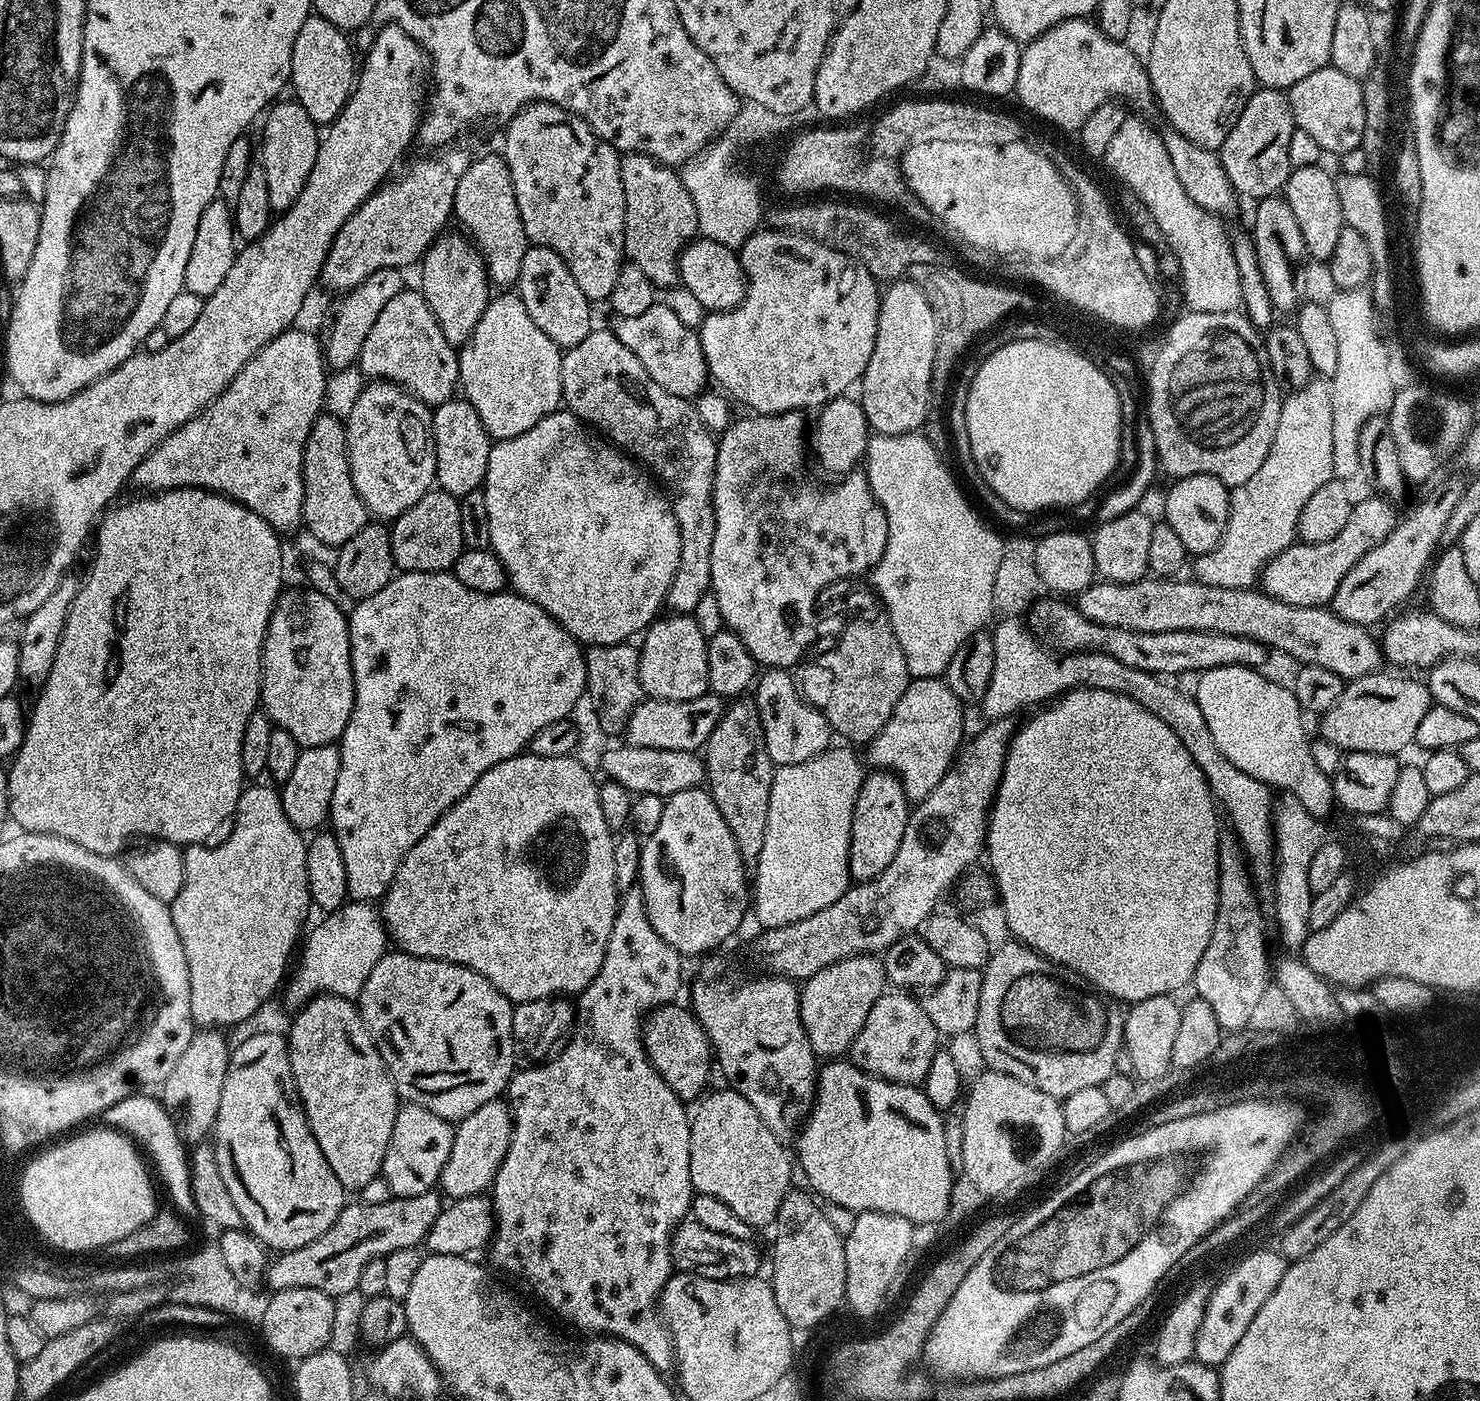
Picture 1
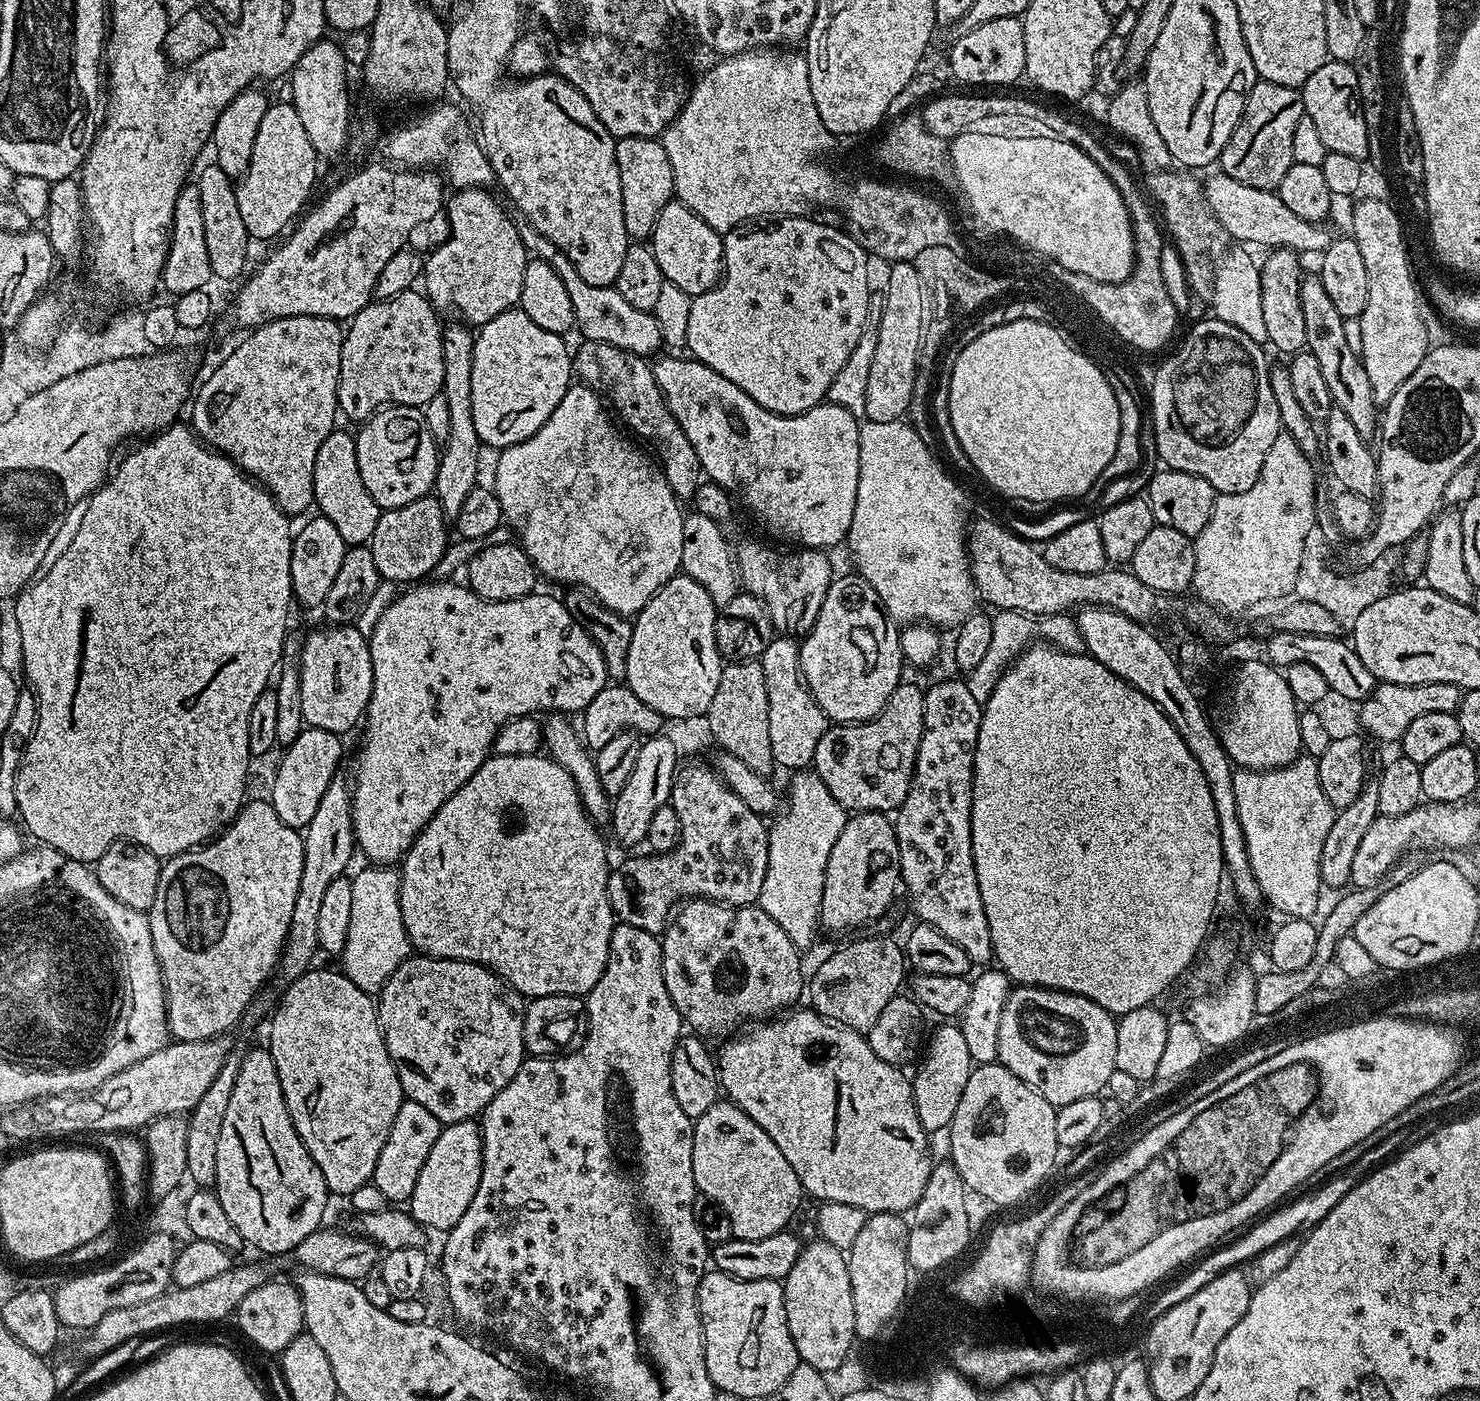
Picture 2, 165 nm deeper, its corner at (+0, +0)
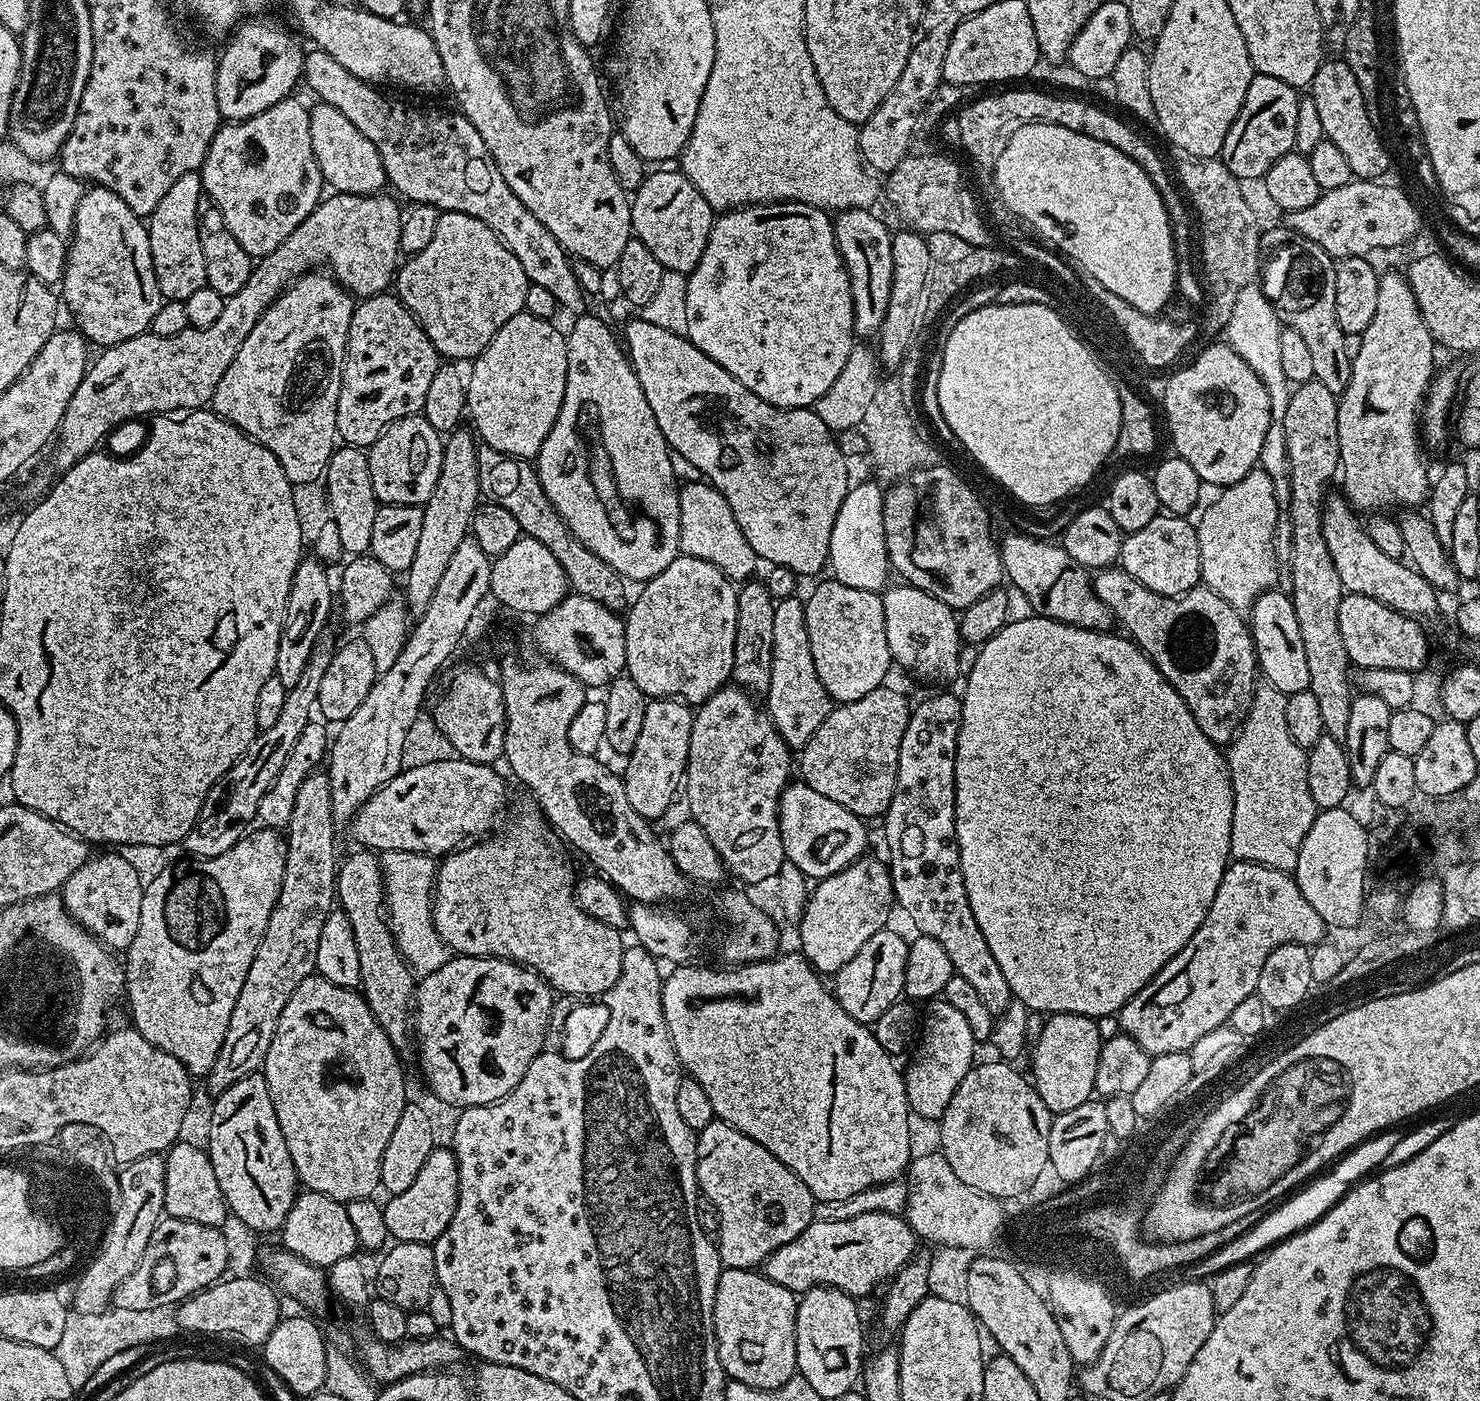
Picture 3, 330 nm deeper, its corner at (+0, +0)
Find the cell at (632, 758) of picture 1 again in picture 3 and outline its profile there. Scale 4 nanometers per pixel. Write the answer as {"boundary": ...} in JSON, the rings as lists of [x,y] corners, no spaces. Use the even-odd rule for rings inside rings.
{"boundary":[[[789,783],[780,795],[780,833],[784,859],[798,866],[798,870],[802,870],[809,881],[819,882],[838,874],[838,870],[850,866],[869,851],[868,828],[864,824],[867,823],[846,810],[846,806],[838,806],[838,802],[818,794],[818,790],[806,783]]]}

